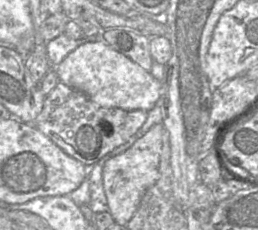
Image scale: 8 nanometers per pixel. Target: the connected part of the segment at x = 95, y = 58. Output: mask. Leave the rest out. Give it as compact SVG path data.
M85 41L53 67L60 82L82 92L102 108L148 112L163 97L161 81L103 41Z

